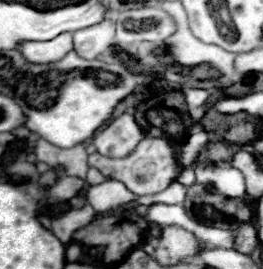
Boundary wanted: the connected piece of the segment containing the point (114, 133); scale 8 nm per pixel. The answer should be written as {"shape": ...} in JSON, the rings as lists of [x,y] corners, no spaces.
{"shape":[[[124,113],[116,117],[108,127],[104,127],[100,133],[96,133],[92,137],[92,143],[96,145],[100,155],[118,159],[130,155],[142,139],[144,131],[136,123],[136,119],[130,113]]]}

